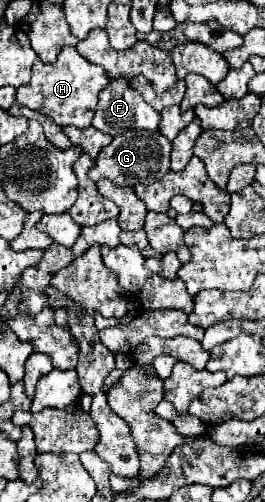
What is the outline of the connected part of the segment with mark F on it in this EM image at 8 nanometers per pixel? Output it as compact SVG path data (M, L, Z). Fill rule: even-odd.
M116 78L100 92L92 126L114 138L130 128L156 132L158 122L160 114L144 102L142 94L130 88L126 78Z

